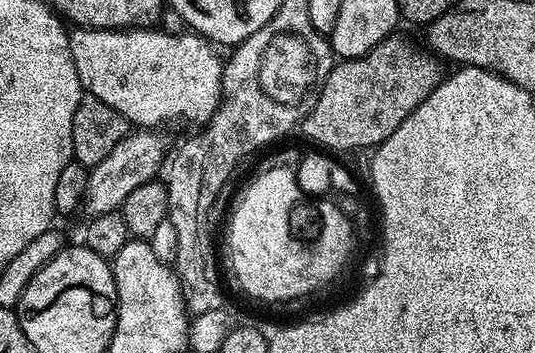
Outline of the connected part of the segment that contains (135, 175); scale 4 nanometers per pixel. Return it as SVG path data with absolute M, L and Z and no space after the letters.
M127 134L126 138L118 142L116 149L112 149L112 153L108 153L108 157L104 157L104 161L100 161L96 166L89 168L90 176L88 177L88 185L86 186L86 192L82 198L81 205L81 210L83 212L87 211L87 216L93 217L119 210L122 202L128 197L128 193L132 193L132 189L140 189L140 185L151 182L157 176L154 174L157 173L158 166L162 163L162 147L158 144L158 139L154 135L157 134Z

